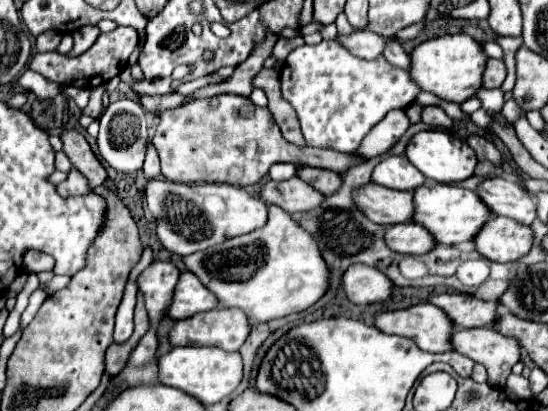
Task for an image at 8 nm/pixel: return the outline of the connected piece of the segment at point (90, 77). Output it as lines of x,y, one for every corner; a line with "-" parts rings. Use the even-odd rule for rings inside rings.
118,27
112,33
100,33
96,43
82,55
78,57
68,57
60,55
56,51
52,53
36,53
34,59
30,61
29,68
38,71
42,77
46,77
52,83
58,85
74,85
82,89
94,89
96,85
102,85
110,81
112,77
120,75
120,71
126,67
126,61
130,53
134,51
138,43
138,31
132,27

